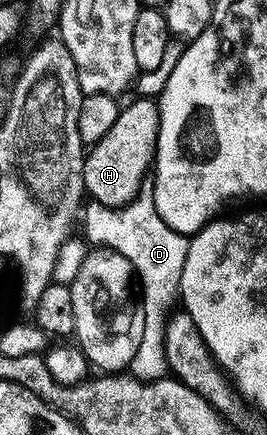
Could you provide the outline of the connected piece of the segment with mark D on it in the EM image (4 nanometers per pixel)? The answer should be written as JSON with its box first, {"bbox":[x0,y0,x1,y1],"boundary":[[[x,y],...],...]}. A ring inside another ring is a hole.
{"bbox":[82,181,189,380],"boundary":[[[143,181],[137,195],[131,202],[119,208],[106,207],[96,201],[89,201],[82,214],[82,223],[87,238],[93,245],[110,248],[128,258],[135,270],[138,282],[144,286],[140,303],[144,310],[144,335],[140,347],[132,358],[129,373],[138,380],[163,379],[168,372],[166,358],[166,323],[173,304],[179,299],[179,282],[187,258],[189,237],[172,230],[163,222],[155,210],[154,185]]]}

